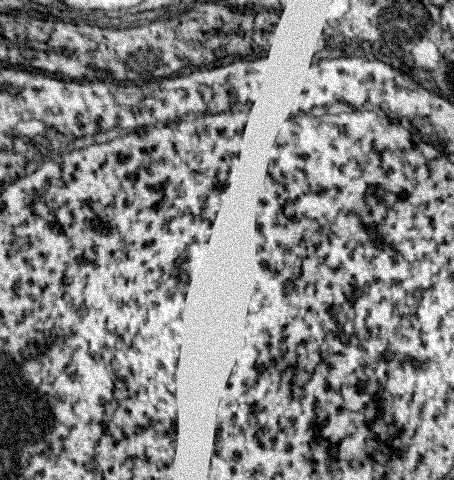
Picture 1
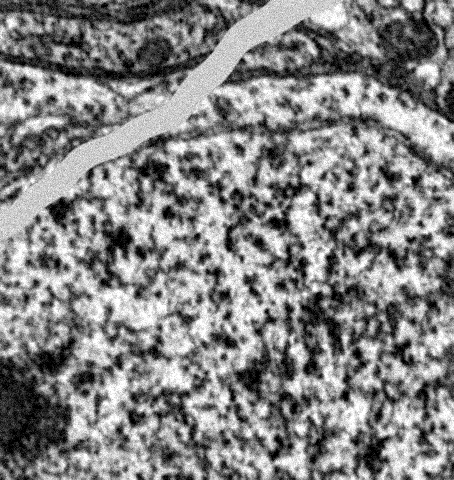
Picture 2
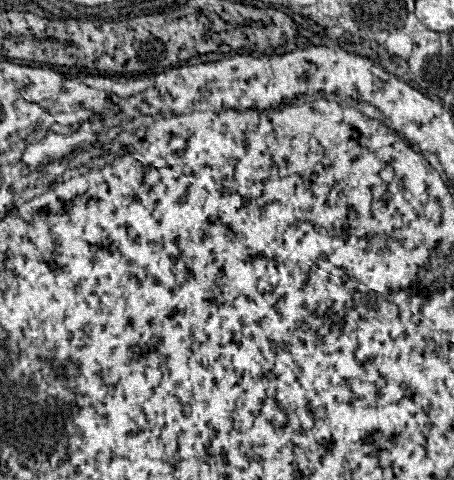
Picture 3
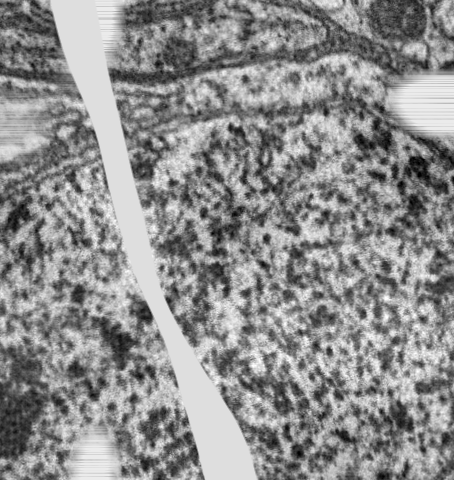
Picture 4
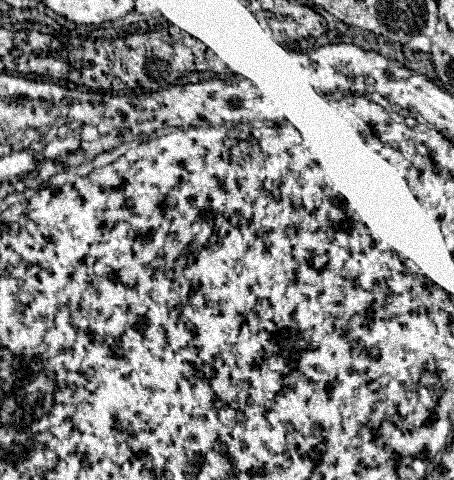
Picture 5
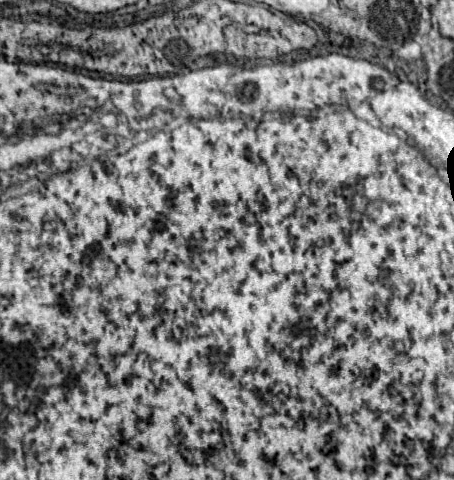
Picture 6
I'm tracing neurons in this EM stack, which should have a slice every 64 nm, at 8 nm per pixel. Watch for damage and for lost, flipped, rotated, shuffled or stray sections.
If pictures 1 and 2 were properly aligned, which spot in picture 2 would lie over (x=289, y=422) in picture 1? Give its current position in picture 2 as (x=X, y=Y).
(x=287, y=433)

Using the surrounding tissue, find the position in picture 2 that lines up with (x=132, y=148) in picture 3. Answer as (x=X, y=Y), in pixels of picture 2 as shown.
(x=153, y=165)

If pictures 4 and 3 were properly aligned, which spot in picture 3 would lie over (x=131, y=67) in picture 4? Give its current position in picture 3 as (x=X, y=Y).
(x=105, y=63)

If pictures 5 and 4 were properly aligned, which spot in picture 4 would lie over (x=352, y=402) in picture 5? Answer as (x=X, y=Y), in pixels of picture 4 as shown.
(x=381, y=388)

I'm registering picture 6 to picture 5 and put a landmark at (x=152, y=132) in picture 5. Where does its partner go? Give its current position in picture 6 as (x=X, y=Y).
(x=163, y=122)

